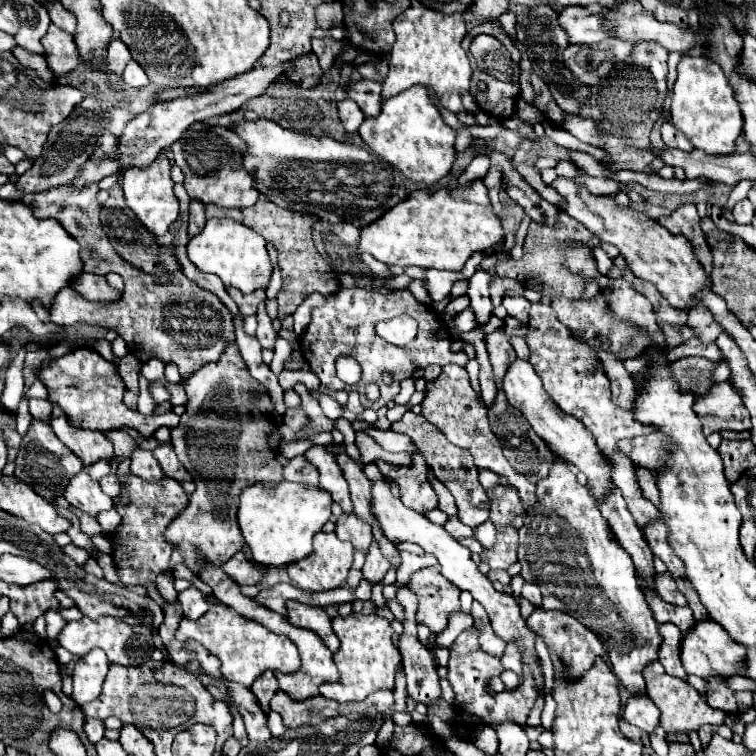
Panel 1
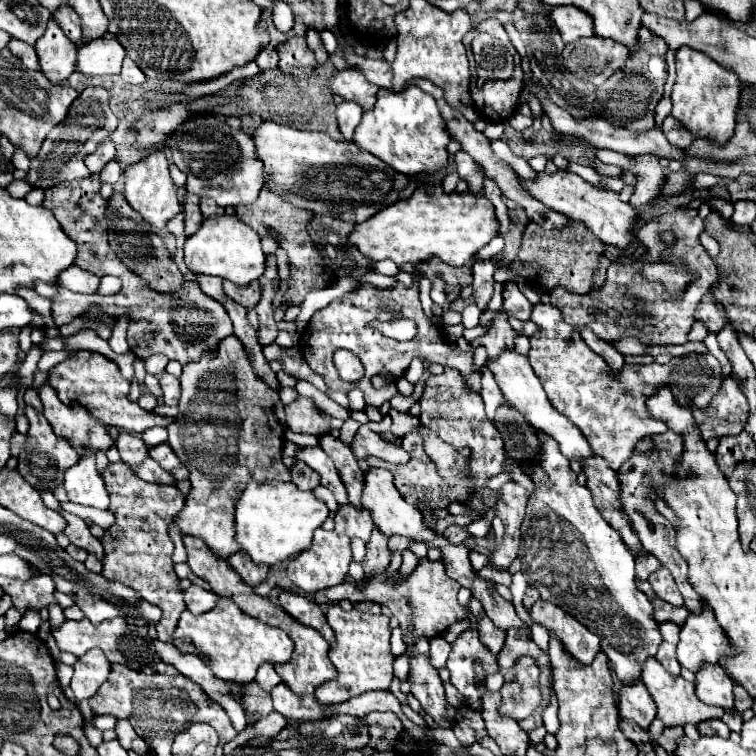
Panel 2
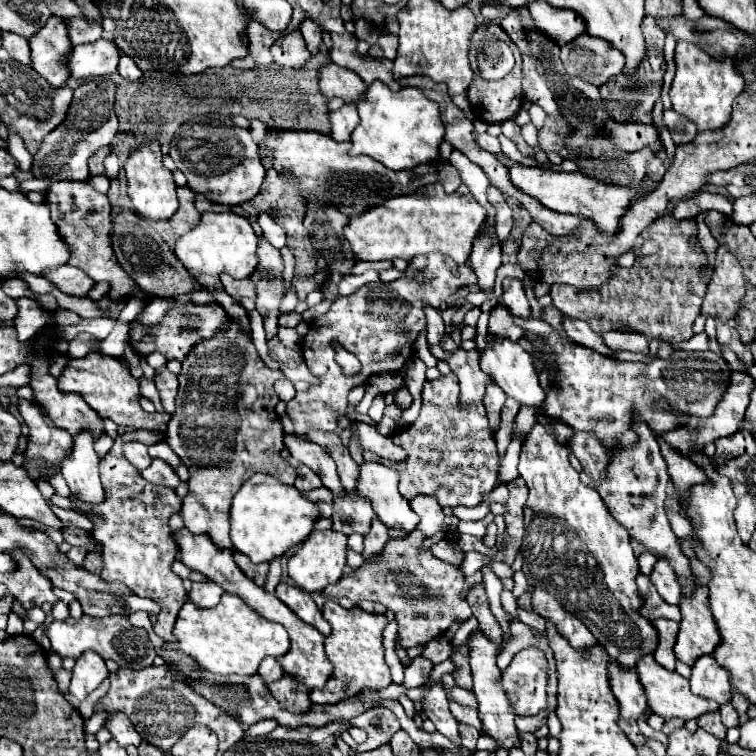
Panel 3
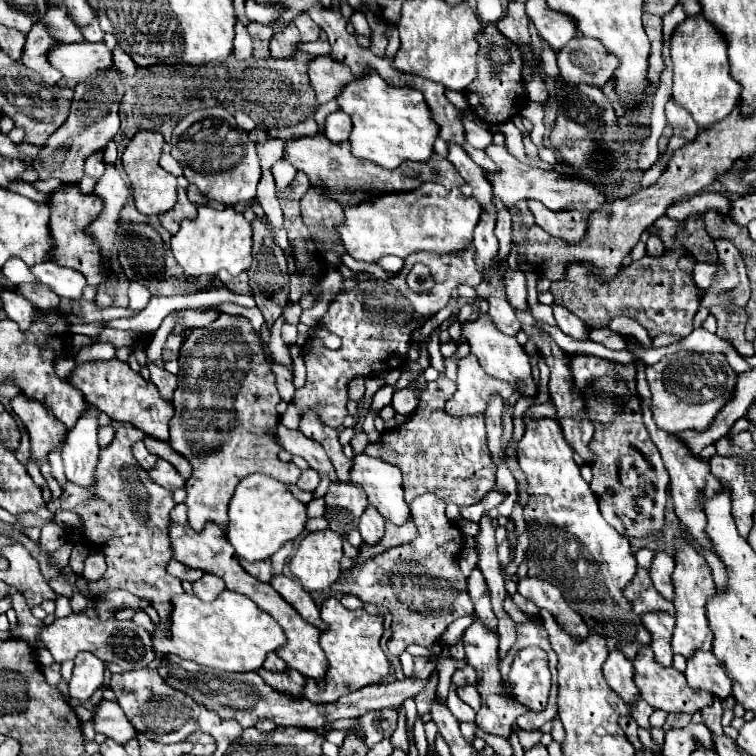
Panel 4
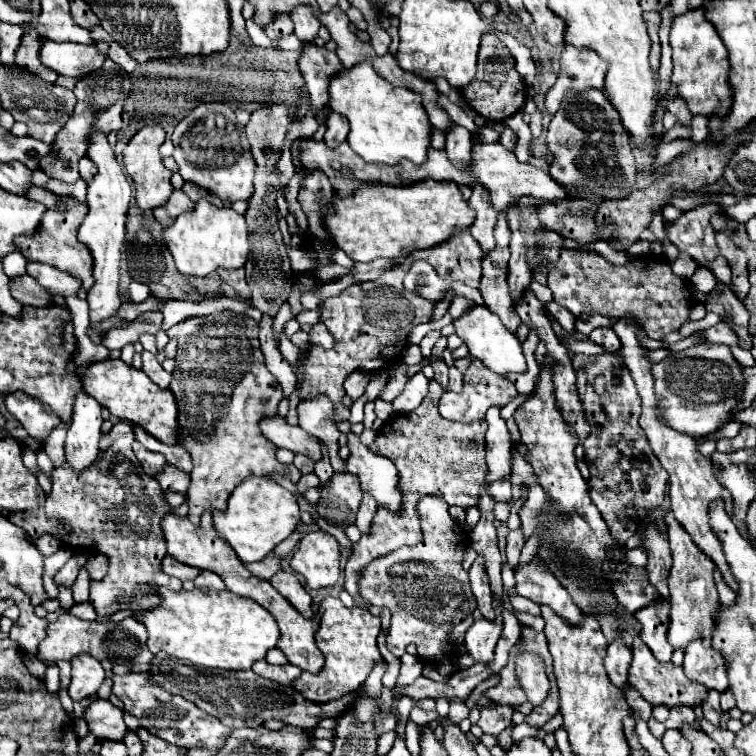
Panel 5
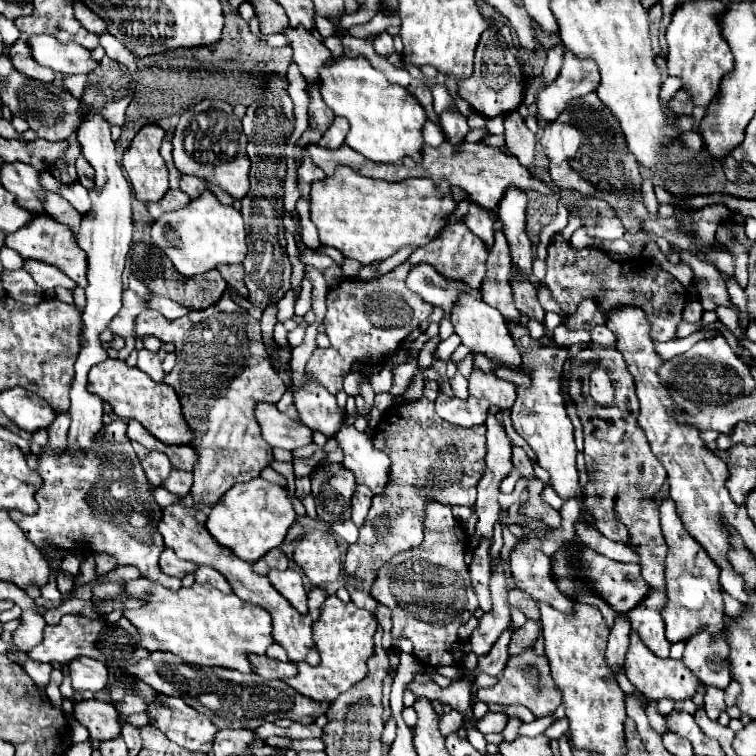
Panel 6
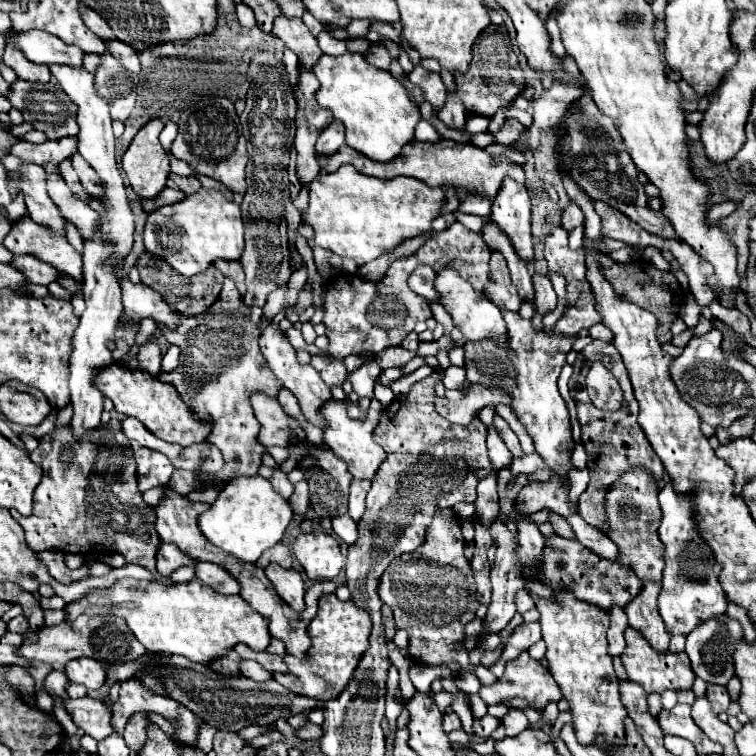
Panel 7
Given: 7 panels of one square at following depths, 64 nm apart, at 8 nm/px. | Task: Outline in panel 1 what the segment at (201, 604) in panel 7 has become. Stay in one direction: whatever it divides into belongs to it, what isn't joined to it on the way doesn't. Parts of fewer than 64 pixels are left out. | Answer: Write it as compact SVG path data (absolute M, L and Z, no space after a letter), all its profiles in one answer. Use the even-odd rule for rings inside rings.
M212 604L210 610L198 620L182 618L176 630L176 638L178 640L188 640L188 638L198 640L210 654L214 654L222 662L220 674L224 676L224 680L232 680L248 688L264 670L296 672L300 668L298 650L292 644L292 640L288 640L288 636L274 634L266 630L262 624L254 620L246 620L238 612L232 612L232 608L228 608L226 604Z

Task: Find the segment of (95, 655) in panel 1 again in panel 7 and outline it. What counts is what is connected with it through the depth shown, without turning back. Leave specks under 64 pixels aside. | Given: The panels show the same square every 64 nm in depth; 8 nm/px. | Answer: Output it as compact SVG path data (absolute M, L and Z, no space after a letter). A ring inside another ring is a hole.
M76 658L64 668L66 676L70 682L84 684L86 688L98 690L104 684L106 678L106 668L94 658Z

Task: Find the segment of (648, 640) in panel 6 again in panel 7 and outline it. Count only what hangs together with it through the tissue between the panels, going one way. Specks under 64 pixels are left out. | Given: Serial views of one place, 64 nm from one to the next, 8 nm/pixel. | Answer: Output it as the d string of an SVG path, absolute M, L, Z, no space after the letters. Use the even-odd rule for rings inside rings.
M644 582L644 592L624 608L630 626L642 632L642 636L650 642L652 648L656 650L668 650L668 640L670 632L664 628L664 620L660 620L658 608L656 608L656 598L660 594L660 584L658 582Z

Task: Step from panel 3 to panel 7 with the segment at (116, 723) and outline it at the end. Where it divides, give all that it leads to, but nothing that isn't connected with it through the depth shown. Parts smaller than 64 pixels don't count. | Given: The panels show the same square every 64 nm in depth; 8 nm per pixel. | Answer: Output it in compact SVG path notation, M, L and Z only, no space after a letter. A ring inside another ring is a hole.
M88 696L84 698L64 698L64 708L70 714L70 718L74 720L74 724L84 730L88 736L92 736L94 740L102 740L104 736L110 736L114 730L110 726L110 708L100 702L100 700L92 700Z

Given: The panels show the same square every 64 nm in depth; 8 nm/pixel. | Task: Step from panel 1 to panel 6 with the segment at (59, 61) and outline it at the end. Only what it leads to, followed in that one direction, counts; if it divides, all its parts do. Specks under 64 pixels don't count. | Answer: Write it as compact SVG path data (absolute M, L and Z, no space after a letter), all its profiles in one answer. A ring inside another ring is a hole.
M22 36L16 44L10 46L10 54L8 54L12 66L22 72L24 76L28 78L34 78L34 80L40 80L44 84L52 82L56 78L56 72L52 72L50 68L44 68L40 64L36 64L30 56L30 48L28 48L28 40Z

